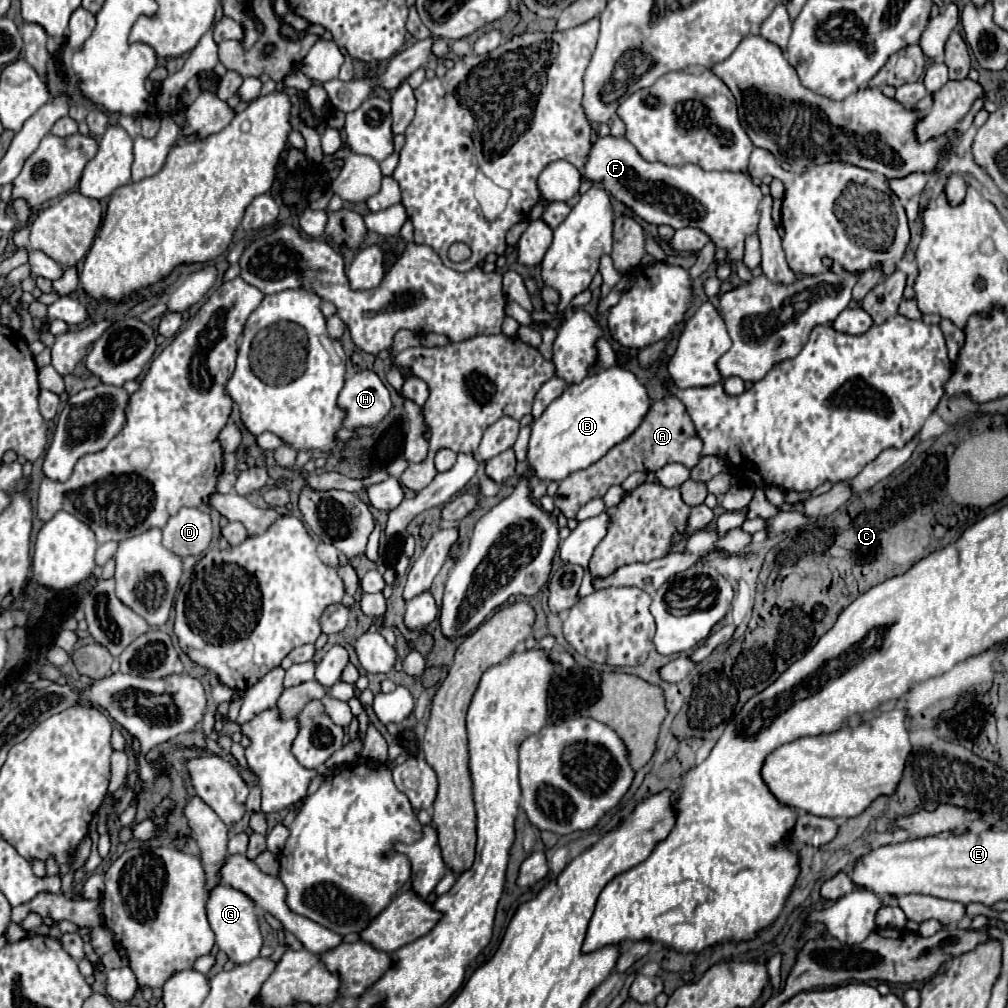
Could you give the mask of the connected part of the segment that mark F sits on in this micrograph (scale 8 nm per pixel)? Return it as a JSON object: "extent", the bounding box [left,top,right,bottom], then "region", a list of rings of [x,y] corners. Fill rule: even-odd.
{"extent":[585,137,763,283],"region":[[[599,137],[589,153],[585,165],[585,175],[597,187],[603,187],[613,197],[631,207],[641,219],[655,225],[699,227],[719,249],[729,249],[729,259],[735,259],[739,269],[739,279],[749,283],[751,271],[743,265],[743,243],[745,237],[757,231],[759,225],[759,203],[763,193],[753,185],[749,173],[709,173],[699,165],[667,167],[659,163],[649,163],[639,157],[637,149],[625,137]]]}

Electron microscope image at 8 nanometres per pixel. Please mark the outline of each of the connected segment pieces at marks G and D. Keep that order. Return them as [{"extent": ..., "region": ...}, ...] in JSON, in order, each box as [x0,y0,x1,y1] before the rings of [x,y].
[{"extent":[207,885,263,965],"region":[[[217,885],[207,899],[207,917],[215,933],[215,943],[219,945],[221,951],[227,953],[227,957],[235,965],[245,965],[245,963],[251,963],[255,957],[259,957],[263,937],[259,931],[257,915],[255,915],[255,905],[249,897],[243,897],[243,893],[239,893],[237,889]]]},{"extent":[163,507,213,557],"region":[[[195,507],[179,509],[163,529],[163,545],[179,557],[201,555],[209,547],[211,537],[213,527],[209,513]]]}]

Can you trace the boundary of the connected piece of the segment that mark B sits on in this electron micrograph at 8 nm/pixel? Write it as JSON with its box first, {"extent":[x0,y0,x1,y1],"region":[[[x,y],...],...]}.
{"extent":[527,365,651,481],"region":[[[615,365],[609,369],[599,371],[597,375],[585,377],[577,385],[569,385],[561,397],[557,397],[545,413],[533,421],[531,425],[531,439],[529,439],[529,453],[527,463],[535,469],[535,475],[545,481],[563,481],[563,477],[585,469],[599,461],[611,447],[625,441],[635,429],[641,425],[645,415],[649,413],[651,399],[645,385],[627,369]]]}

